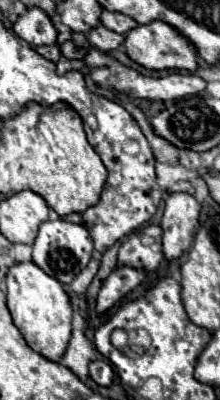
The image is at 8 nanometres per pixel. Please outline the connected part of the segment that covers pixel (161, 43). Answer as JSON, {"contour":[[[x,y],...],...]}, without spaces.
{"contour":[[[151,21],[147,25],[137,25],[125,35],[125,53],[139,63],[141,67],[149,71],[163,71],[163,69],[185,69],[185,71],[195,71],[197,69],[197,53],[193,45],[181,37],[171,25],[163,21]]]}

